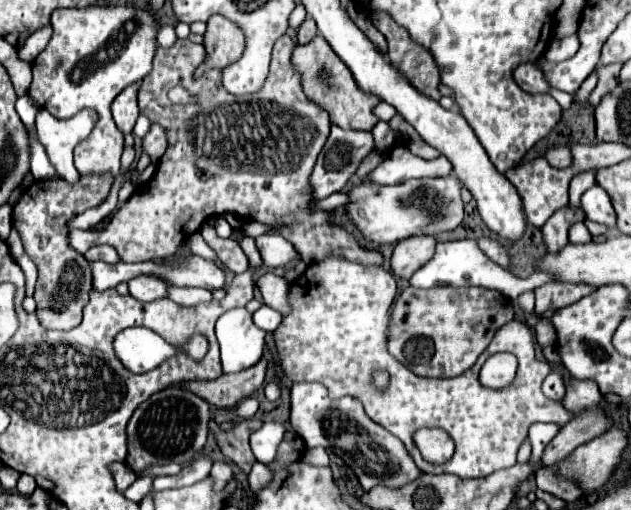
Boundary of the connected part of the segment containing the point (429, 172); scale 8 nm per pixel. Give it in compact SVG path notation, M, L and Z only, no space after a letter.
M396 144L386 160L370 174L370 180L376 184L398 184L412 178L426 178L426 176L448 176L452 170L450 160L440 156L436 160L424 160L410 154L402 144Z

